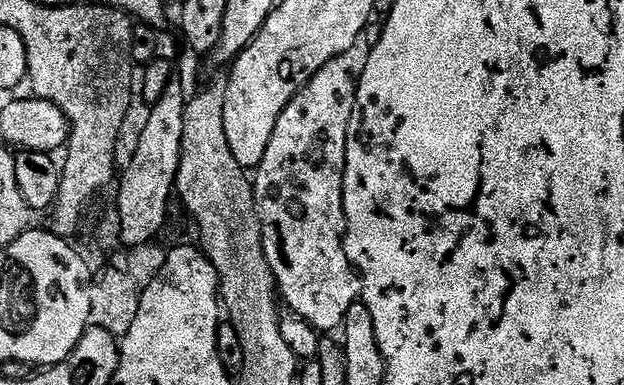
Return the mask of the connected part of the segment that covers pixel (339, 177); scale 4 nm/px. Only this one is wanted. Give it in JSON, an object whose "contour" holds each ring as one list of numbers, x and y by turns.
{"contour":[[339,58,328,62,316,73,313,78,300,89,288,102,288,106,280,114,276,122,276,130,272,130,272,138,268,142,268,150,264,150,264,158,259,162,256,171,252,176,252,187,254,189,254,206,256,209,256,219,258,231,262,237,262,253,266,255,266,261,270,267,270,273,274,276,274,283,280,289,280,300,286,304,291,313,304,319,311,327,322,334,330,334,333,328,343,327,348,310,360,296,360,276,352,267,350,259,346,256,346,245,344,243,344,233,348,223,348,214,344,210,342,201,342,187,344,186,344,174,347,171,346,145,352,136,352,121,356,116,356,101,358,99,358,89,356,87,356,77,349,72,345,59]]}

